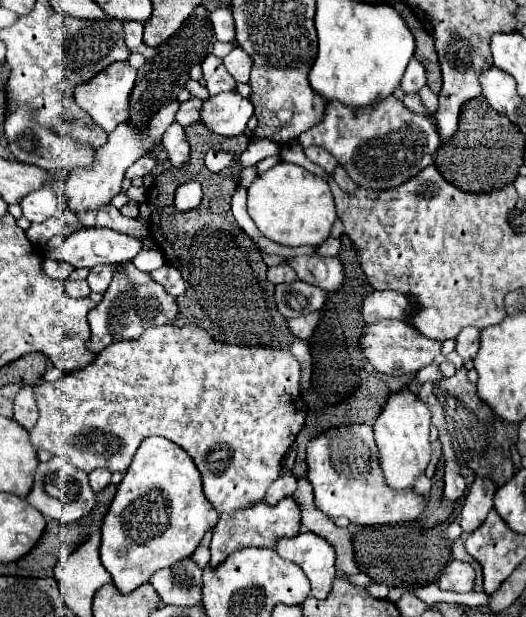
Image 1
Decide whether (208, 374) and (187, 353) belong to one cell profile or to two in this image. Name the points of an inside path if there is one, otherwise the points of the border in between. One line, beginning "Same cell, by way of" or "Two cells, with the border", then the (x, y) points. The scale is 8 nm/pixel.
Same cell, by way of (209, 374), (205, 363)

